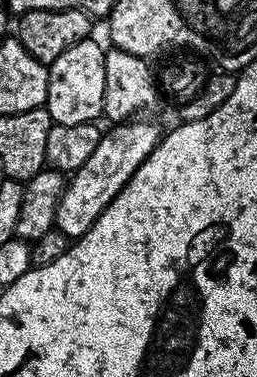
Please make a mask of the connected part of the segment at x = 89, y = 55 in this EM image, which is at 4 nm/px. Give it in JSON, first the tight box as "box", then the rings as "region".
{"box":[46,37,106,125],"region":[[[91,37],[64,49],[56,61],[48,64],[48,97],[46,111],[50,114],[51,124],[80,125],[93,123],[103,114],[104,105],[104,65],[106,51]]]}

